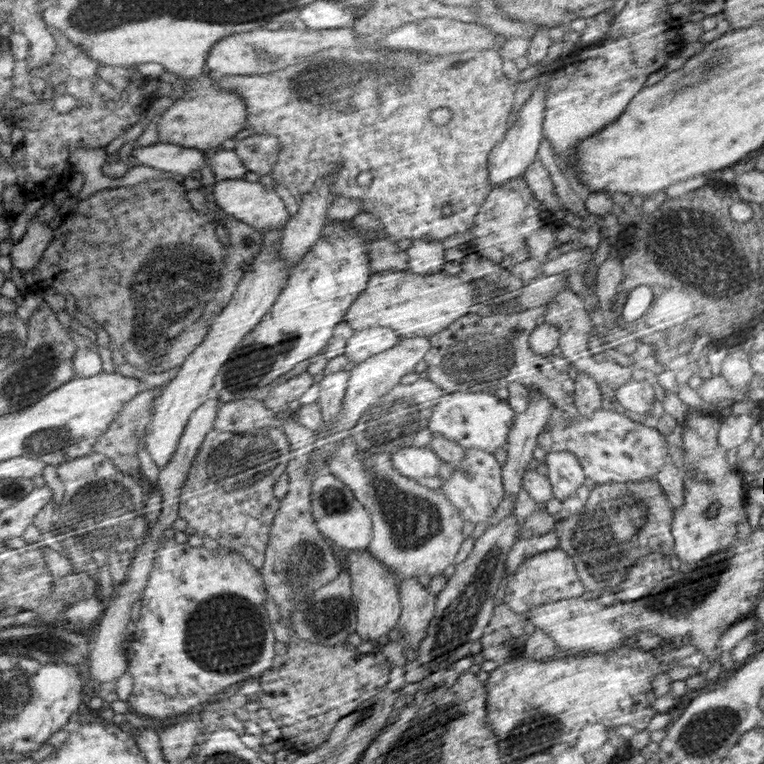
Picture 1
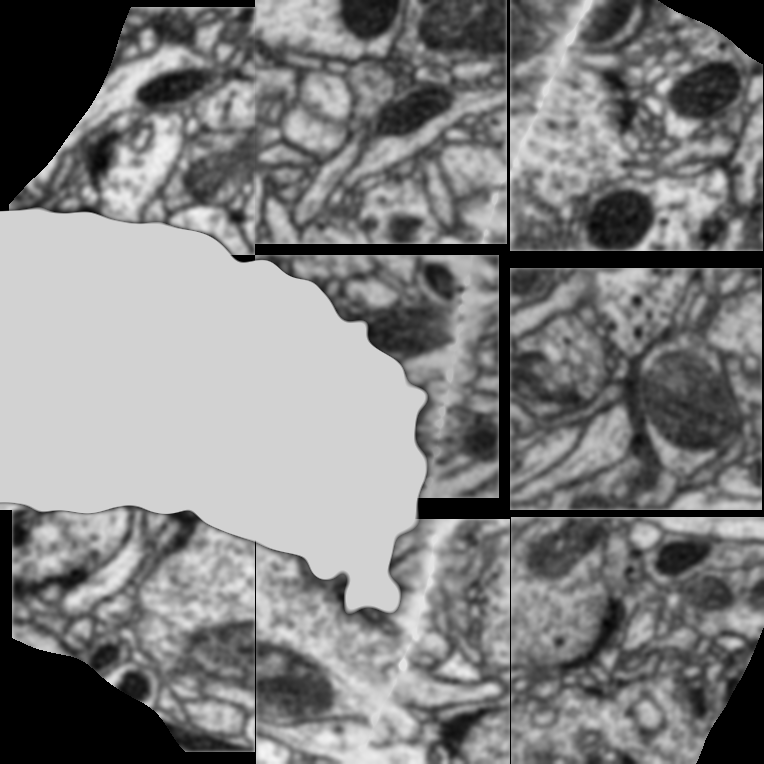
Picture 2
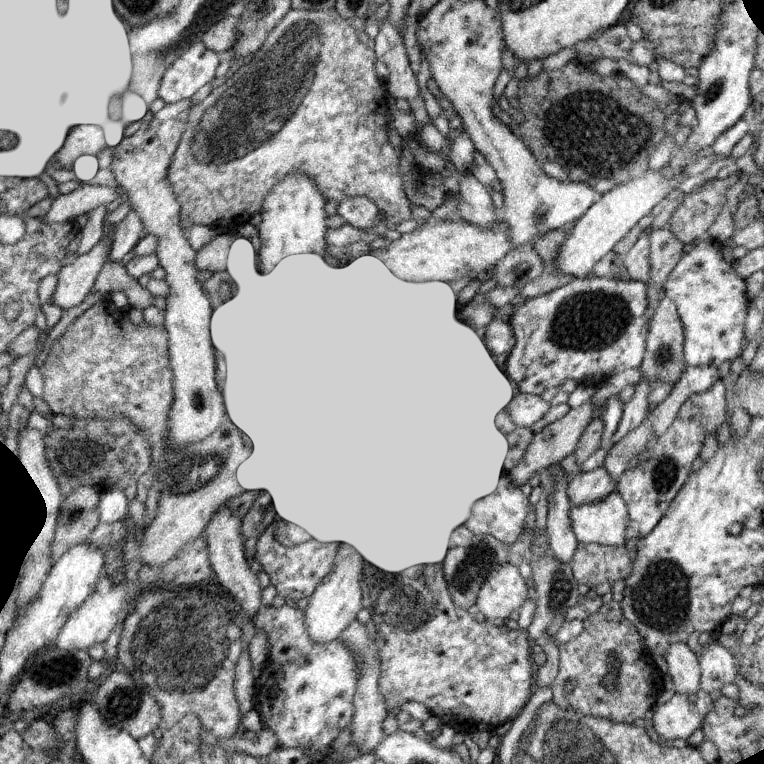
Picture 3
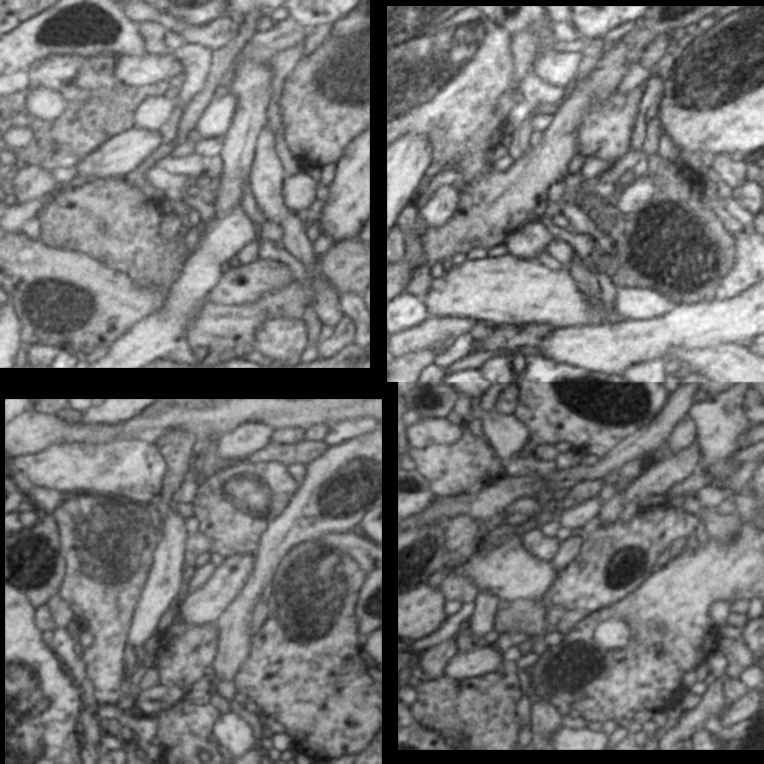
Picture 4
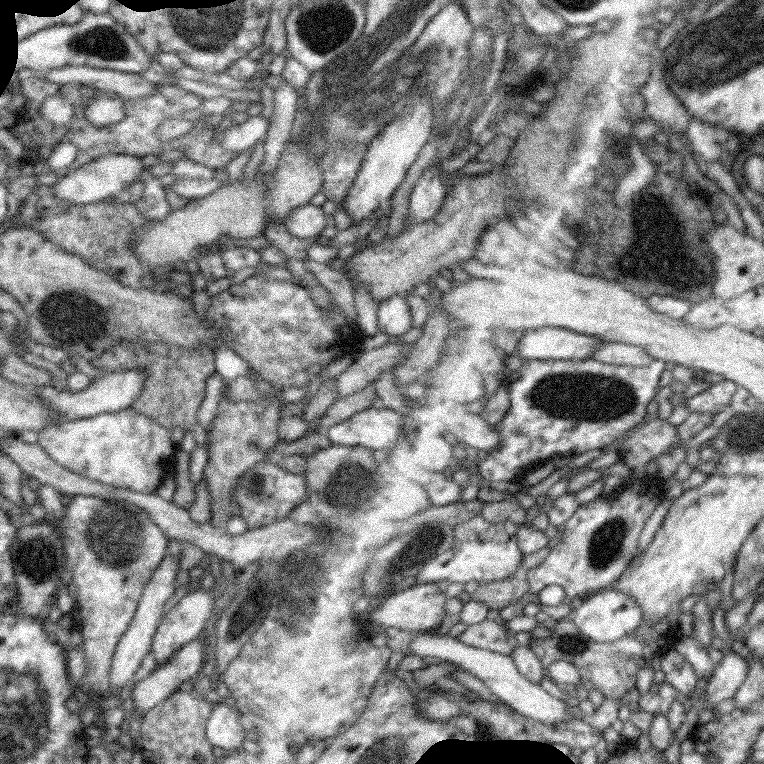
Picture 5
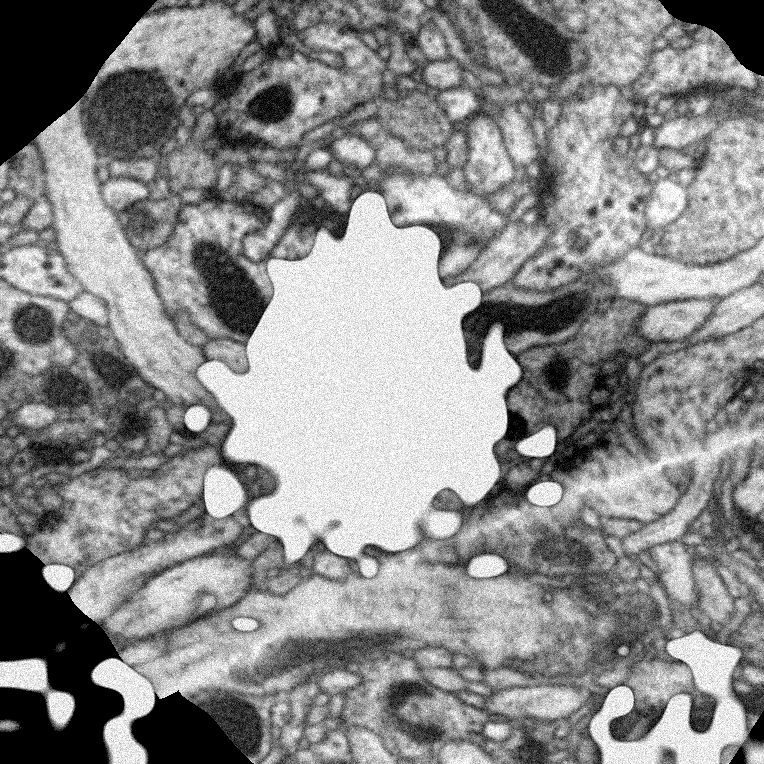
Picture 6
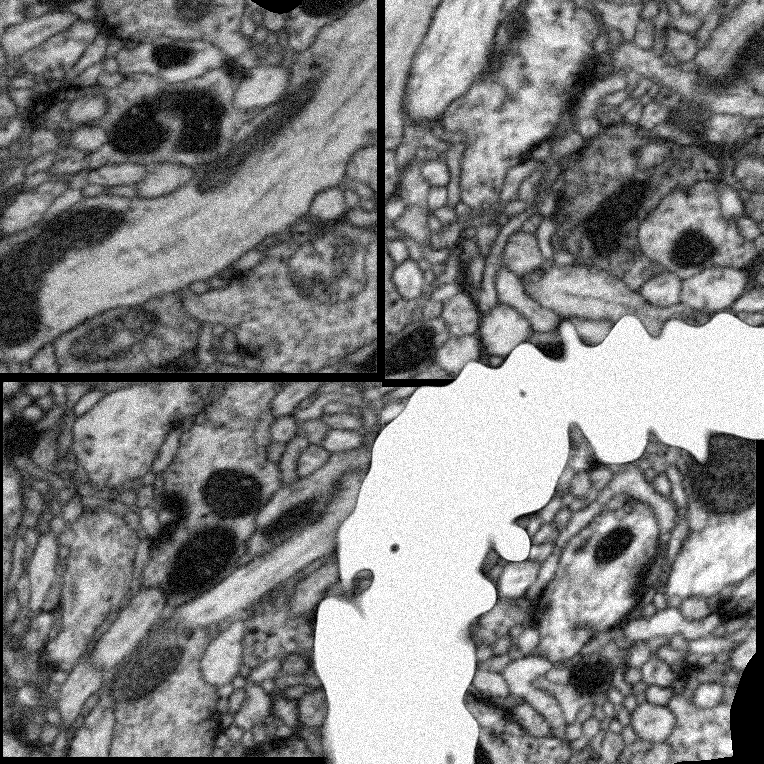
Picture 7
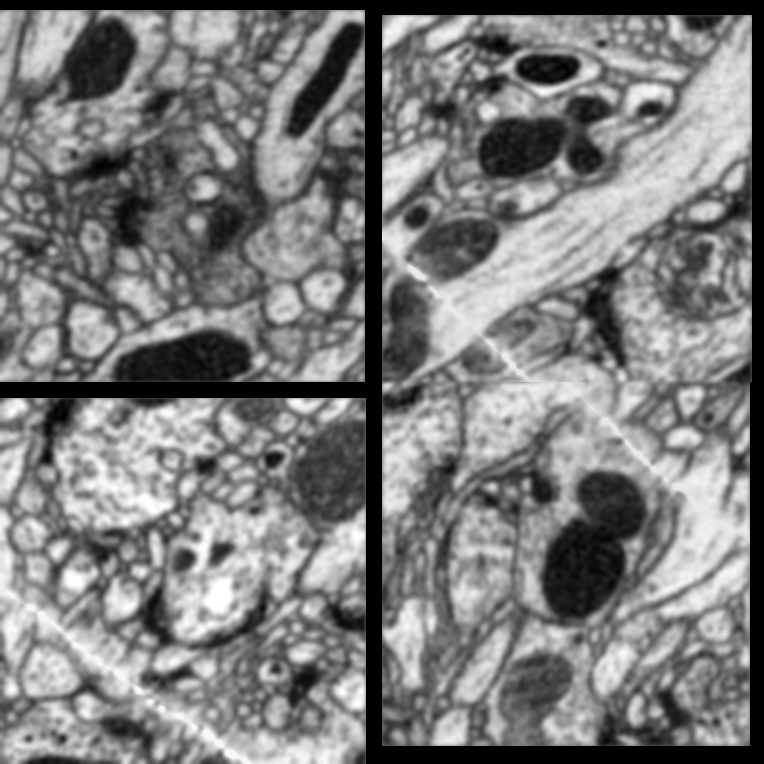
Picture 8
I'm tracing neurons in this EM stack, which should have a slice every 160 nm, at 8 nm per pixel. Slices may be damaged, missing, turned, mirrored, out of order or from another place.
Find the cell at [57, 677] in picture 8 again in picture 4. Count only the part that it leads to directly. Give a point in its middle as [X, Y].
[416, 614]

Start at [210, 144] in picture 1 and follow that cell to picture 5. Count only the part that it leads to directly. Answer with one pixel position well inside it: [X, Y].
[106, 178]

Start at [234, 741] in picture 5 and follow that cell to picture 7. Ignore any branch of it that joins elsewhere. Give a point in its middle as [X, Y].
[223, 658]

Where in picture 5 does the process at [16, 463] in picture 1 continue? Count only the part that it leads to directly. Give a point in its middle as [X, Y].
[130, 451]

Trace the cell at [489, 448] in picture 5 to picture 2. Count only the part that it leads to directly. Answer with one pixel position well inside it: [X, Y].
[277, 213]

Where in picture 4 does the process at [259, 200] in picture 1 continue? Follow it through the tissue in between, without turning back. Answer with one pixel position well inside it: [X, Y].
[299, 190]

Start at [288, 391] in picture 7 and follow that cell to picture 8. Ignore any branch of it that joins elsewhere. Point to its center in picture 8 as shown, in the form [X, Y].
[635, 392]

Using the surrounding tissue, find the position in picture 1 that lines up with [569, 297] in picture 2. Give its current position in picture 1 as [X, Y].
[242, 558]

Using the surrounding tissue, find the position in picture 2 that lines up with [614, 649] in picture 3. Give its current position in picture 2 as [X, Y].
[429, 23]

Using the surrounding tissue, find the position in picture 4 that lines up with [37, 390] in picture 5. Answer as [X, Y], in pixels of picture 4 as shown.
[38, 408]

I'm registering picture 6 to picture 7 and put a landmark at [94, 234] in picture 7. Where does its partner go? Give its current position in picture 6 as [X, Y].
[520, 650]

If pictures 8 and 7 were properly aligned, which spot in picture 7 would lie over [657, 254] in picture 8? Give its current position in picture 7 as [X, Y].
[283, 249]

